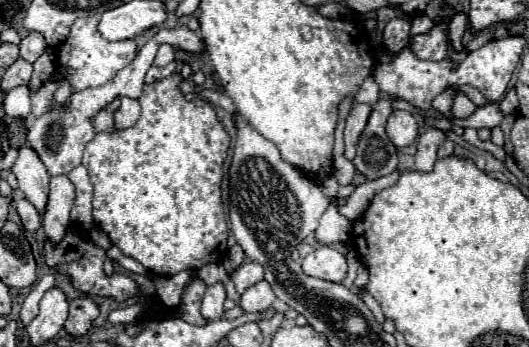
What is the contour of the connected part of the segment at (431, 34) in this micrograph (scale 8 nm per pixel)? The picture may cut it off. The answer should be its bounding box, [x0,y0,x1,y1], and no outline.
[410,17,448,61]

